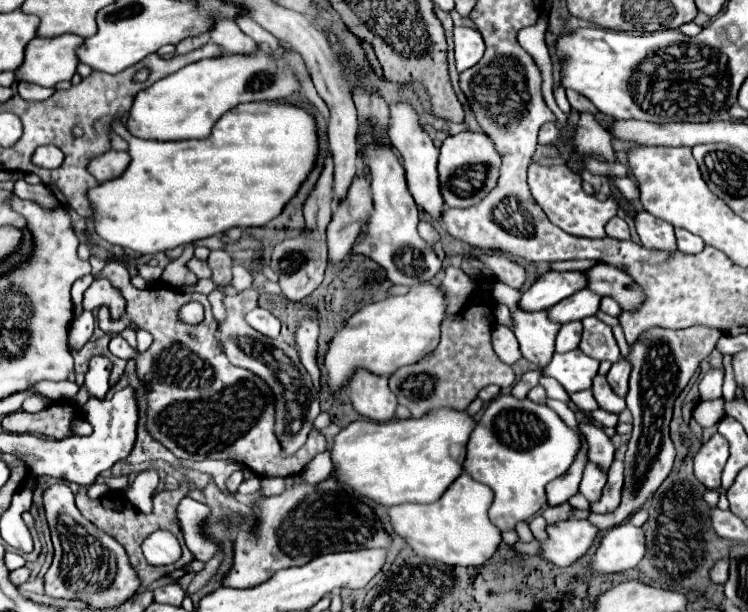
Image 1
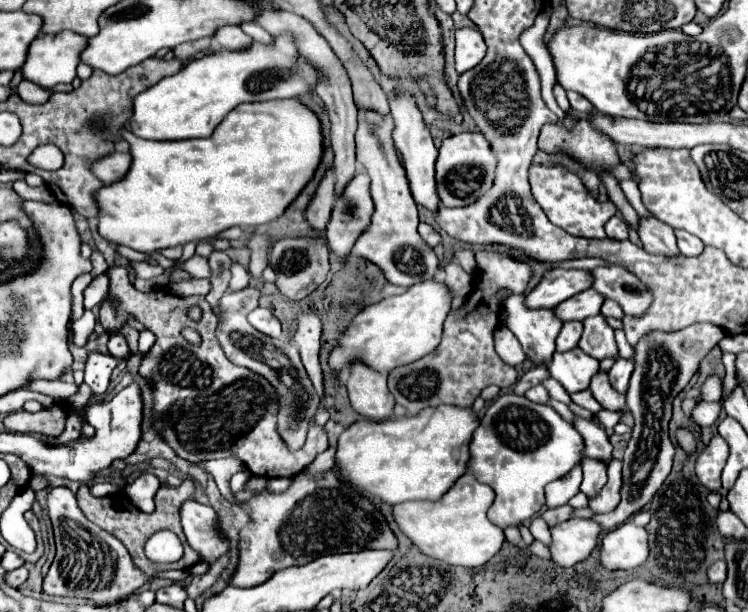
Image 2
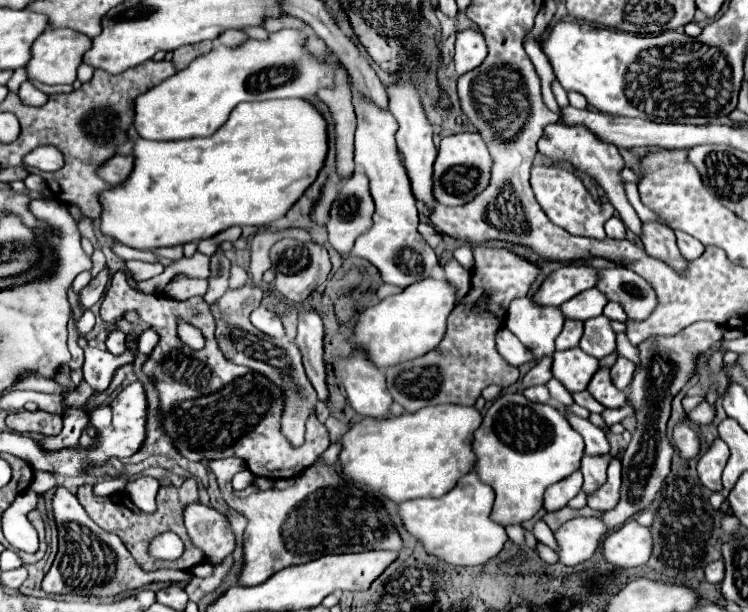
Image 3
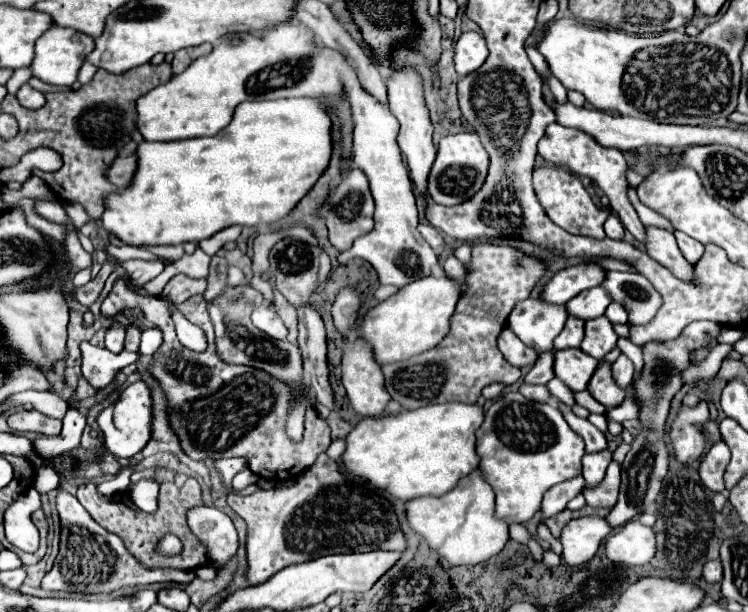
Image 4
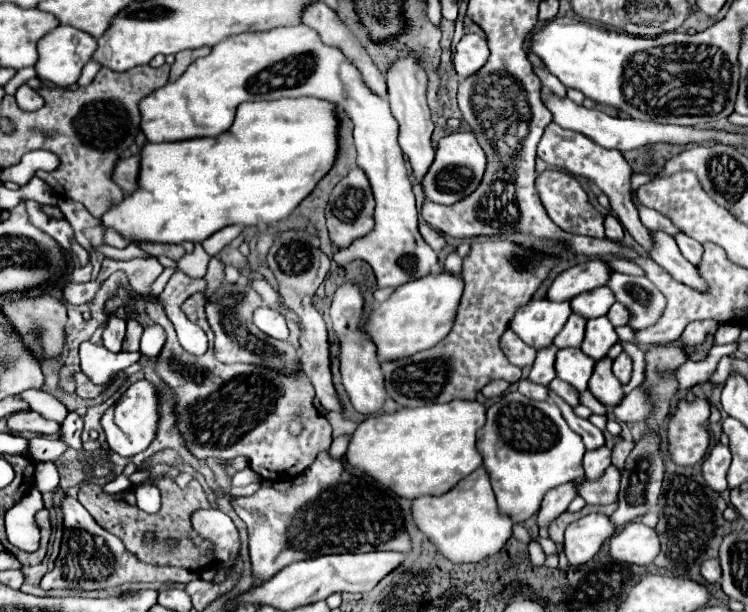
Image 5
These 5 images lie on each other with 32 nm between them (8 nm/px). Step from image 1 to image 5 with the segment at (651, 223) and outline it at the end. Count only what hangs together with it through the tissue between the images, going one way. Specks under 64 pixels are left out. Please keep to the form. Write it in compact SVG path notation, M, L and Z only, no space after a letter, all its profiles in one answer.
M652 232L654 238L654 250L650 252L650 258L662 266L674 280L688 284L696 292L708 292L708 284L704 278L698 274L698 268L692 266L678 250L678 244L674 242L672 236L664 232Z

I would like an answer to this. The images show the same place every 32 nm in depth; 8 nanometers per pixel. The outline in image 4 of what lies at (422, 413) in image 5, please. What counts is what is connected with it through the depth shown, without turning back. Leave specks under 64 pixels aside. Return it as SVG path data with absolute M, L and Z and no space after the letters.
M448 402L448 404L432 404L416 410L400 410L398 414L384 414L378 418L364 418L356 424L356 428L346 436L346 452L342 454L342 462L346 470L354 478L368 480L374 488L386 490L394 498L414 500L420 496L442 496L456 486L456 482L468 476L478 468L480 456L474 448L474 432L484 422L484 408L478 404L464 402Z

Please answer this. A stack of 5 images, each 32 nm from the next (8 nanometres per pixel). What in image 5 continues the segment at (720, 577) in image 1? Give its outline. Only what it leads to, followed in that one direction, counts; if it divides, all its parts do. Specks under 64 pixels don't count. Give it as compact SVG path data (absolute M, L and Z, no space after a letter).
M706 560L706 562L700 566L700 574L706 578L706 582L718 582L720 576L722 576L720 562L718 562L718 560Z

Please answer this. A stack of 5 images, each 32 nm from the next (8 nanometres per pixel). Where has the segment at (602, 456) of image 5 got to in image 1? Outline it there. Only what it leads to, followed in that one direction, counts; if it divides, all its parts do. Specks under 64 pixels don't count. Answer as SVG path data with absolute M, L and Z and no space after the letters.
M588 460L586 468L584 468L584 478L580 482L580 492L588 498L588 502L594 502L594 500L598 500L604 484L606 484L604 470L598 464Z

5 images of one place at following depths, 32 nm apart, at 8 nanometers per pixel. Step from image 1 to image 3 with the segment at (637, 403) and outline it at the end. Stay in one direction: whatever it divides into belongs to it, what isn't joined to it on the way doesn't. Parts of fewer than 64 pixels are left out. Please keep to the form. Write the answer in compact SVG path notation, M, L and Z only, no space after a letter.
M694 322L688 328L684 328L680 334L672 338L652 338L644 344L640 344L640 360L642 366L636 368L632 384L628 388L628 402L636 410L636 432L632 434L632 442L626 448L624 462L622 462L622 490L620 490L620 502L616 508L606 512L602 520L608 524L608 528L618 528L638 512L646 510L652 502L658 490L662 488L664 478L670 472L670 460L674 454L674 448L670 446L666 438L666 422L670 418L670 402L672 398L682 390L682 386L688 382L690 372L696 368L696 360L702 352L706 352L712 344L716 344L722 336L722 328L712 322Z

